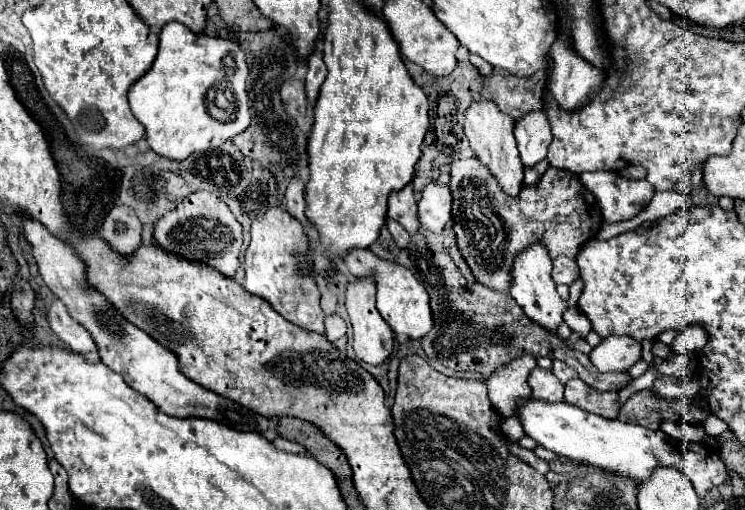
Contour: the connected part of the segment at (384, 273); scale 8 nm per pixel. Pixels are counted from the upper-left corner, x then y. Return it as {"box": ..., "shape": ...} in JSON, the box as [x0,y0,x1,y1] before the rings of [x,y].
{"box":[344,250,434,338],"shape":[[[352,250],[344,264],[356,278],[374,278],[376,282],[376,308],[382,314],[382,318],[390,324],[390,328],[396,334],[406,334],[408,338],[424,338],[430,332],[430,326],[434,326],[432,310],[430,310],[430,296],[426,294],[426,288],[414,278],[414,274],[390,260],[382,260],[370,250]]]}

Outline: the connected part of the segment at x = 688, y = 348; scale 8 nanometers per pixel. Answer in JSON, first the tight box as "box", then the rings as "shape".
{"box":[671,326,706,354],"shape":[[[690,326],[682,330],[671,344],[674,354],[694,354],[706,344],[706,332],[700,326]]]}

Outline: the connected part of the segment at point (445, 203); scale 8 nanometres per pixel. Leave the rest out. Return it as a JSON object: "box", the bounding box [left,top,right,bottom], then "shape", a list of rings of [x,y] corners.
{"box":[418,182,452,232],"shape":[[[430,182],[422,190],[422,198],[418,202],[420,224],[424,230],[438,232],[448,222],[452,222],[452,194],[448,184]]]}

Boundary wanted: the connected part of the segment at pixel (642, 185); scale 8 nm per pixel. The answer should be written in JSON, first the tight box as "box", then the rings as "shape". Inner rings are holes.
{"box":[578,172,654,224],"shape":[[[582,172],[578,178],[598,200],[608,224],[634,218],[654,196],[654,188],[646,180],[620,180],[616,172]]]}

